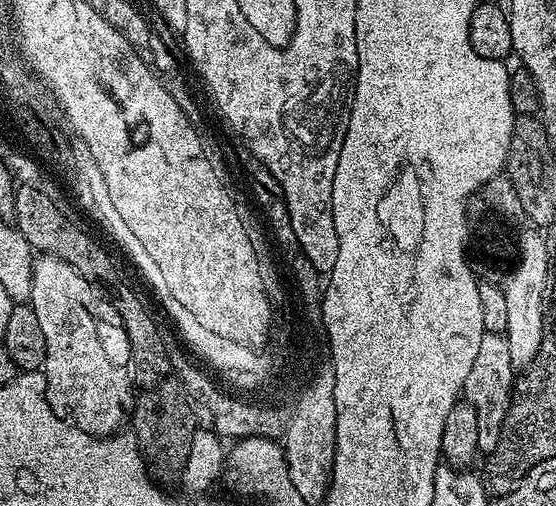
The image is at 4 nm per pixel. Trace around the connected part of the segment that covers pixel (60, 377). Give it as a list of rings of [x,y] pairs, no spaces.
[[[41,255],[32,266],[32,299],[30,301],[38,322],[42,322],[42,334],[46,338],[46,358],[43,373],[46,378],[45,394],[54,414],[67,418],[83,432],[94,436],[109,437],[125,427],[124,414],[128,409],[128,382],[130,371],[130,346],[126,330],[115,319],[107,320],[88,308],[105,308],[109,297],[91,280],[78,274],[70,262],[59,260],[57,256]]]

